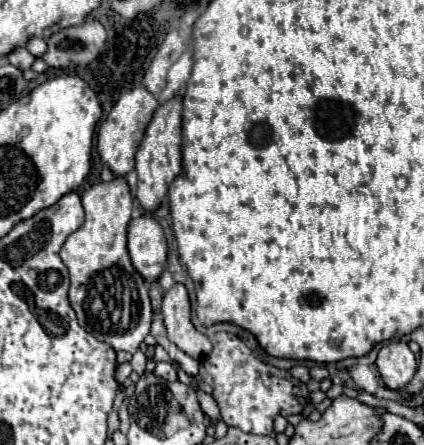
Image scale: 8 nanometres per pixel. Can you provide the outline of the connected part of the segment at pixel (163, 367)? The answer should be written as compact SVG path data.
M158 363L156 369L154 369L154 373L158 377L166 379L166 381L178 381L178 375L176 375L176 371L174 371L174 367L170 363Z

